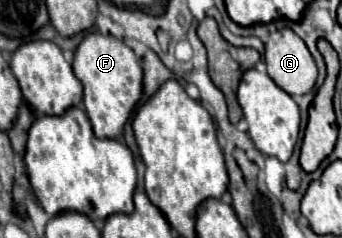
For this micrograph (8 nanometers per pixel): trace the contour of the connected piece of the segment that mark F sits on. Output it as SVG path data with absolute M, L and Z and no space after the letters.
M90 33L78 45L72 67L74 67L74 75L84 85L84 105L96 137L100 139L122 137L124 125L142 97L144 75L142 75L140 59L122 39L116 39L112 35L102 35L102 33Z

